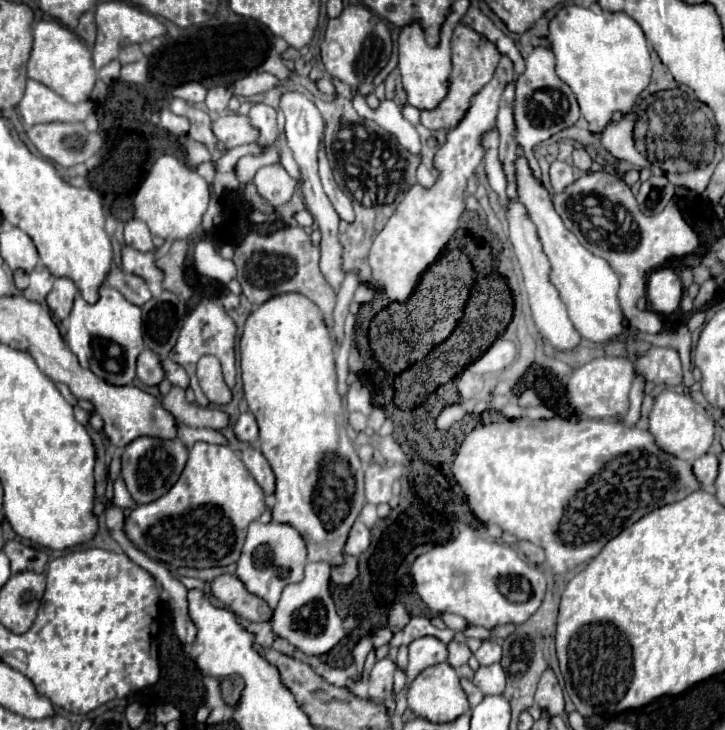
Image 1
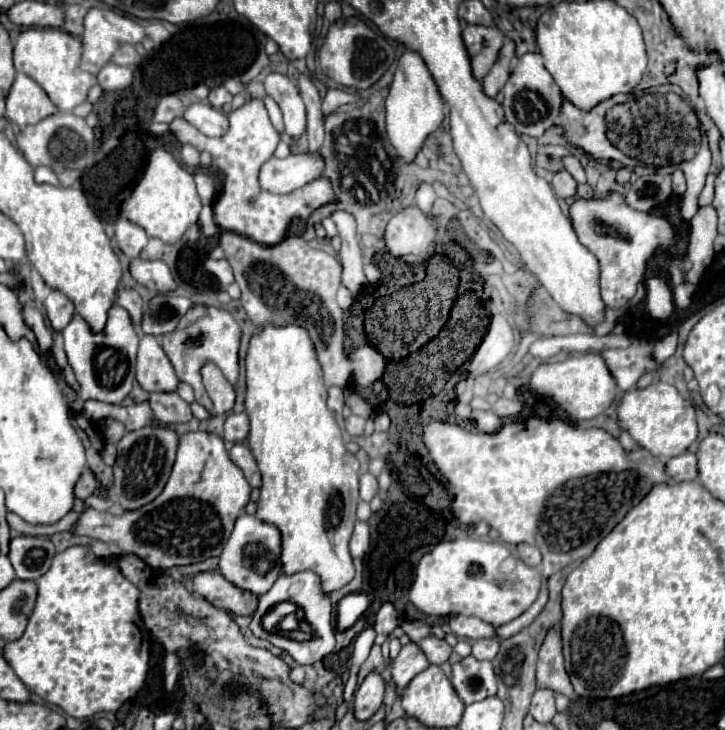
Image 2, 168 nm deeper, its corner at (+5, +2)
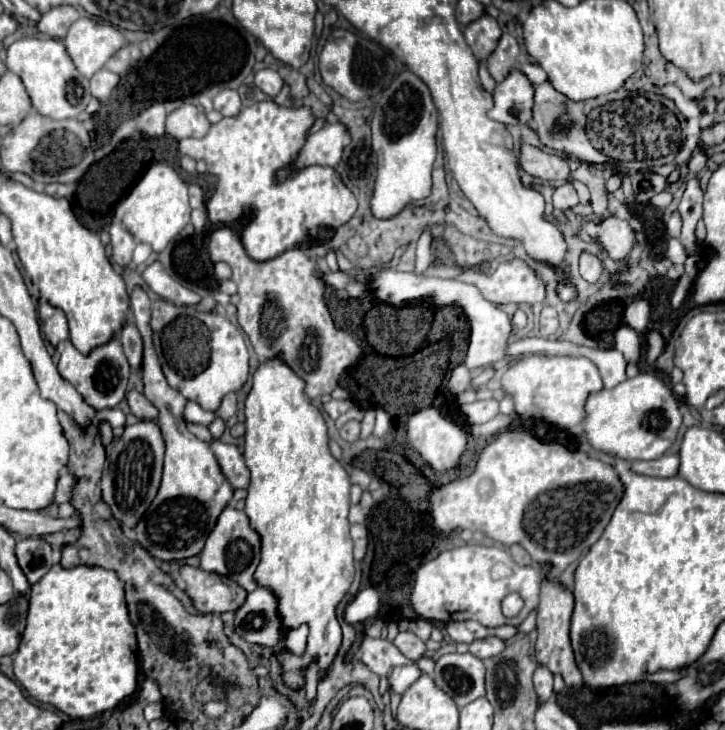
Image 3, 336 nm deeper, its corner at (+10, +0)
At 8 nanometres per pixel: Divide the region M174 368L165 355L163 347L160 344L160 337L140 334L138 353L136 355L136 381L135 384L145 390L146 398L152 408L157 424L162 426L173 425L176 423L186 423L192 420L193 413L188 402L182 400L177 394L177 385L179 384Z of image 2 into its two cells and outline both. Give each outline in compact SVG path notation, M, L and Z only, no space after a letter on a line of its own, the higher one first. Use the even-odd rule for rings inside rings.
M141 333L138 353L136 355L135 384L137 388L141 386L145 390L145 395L155 392L172 392L176 391L179 382L169 358L167 358L163 347L161 347L160 337Z
M177 391L150 393L146 398L157 424L162 426L190 422L194 417L189 403L182 400Z

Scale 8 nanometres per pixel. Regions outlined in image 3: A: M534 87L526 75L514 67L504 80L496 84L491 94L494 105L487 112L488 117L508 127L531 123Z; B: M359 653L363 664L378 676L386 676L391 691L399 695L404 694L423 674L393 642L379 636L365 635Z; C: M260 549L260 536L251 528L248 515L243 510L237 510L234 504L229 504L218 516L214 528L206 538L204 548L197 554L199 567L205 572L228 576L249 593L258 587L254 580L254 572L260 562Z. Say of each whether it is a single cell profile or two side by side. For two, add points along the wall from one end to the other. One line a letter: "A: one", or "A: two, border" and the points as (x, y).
A: one
B: one
C: one

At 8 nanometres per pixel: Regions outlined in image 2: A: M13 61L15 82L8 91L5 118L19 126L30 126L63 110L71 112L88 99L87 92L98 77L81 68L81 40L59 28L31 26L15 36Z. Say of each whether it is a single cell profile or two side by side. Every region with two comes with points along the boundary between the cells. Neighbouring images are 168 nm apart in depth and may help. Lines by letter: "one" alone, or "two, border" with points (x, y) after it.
A: two, border (16, 73), (26, 73), (59, 109)

